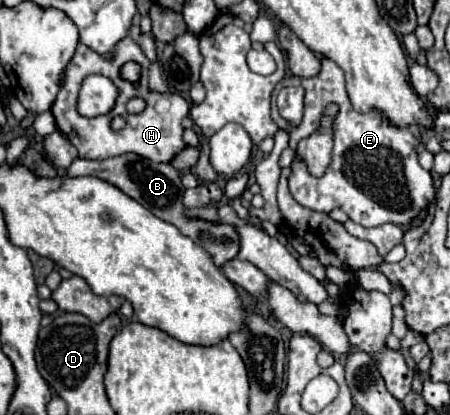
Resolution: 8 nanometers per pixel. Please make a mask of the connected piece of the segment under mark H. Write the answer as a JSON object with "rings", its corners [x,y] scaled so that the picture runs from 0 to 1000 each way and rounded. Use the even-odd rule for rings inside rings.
{"rings":[[[276,92],[271,101],[262,101],[262,120],[253,145],[236,149],[236,140],[218,140],[218,130],[209,130],[200,116],[173,106],[160,145],[151,149],[151,159],[142,164],[138,183],[133,183],[133,222],[116,251],[116,275],[124,289],[124,304],[138,323],[151,328],[151,337],[169,352],[173,376],[191,381],[191,386],[218,386],[218,381],[249,381],[253,371],[280,371],[280,366],[298,366],[316,381],[329,381],[338,390],[378,390],[413,347],[404,337],[404,284],[418,280],[418,246],[400,231],[400,227],[347,227],[329,217],[329,140],[320,135],[320,125],[311,120],[311,111],[293,96],[293,92]],[[280,149],[302,149],[311,159],[311,178],[320,178],[307,198],[284,198],[267,183],[267,169]],[[196,178],[231,178],[240,188],[253,193],[253,202],[267,212],[267,231],[258,255],[249,260],[244,275],[236,280],[218,280],[218,284],[182,284],[169,265],[169,231],[173,231],[173,212],[182,202],[182,193]],[[298,231],[316,231],[324,241],[324,265],[307,280],[284,275],[280,270],[280,246]],[[253,280],[271,280],[280,289],[280,304],[271,313],[249,313],[244,294]]]}

